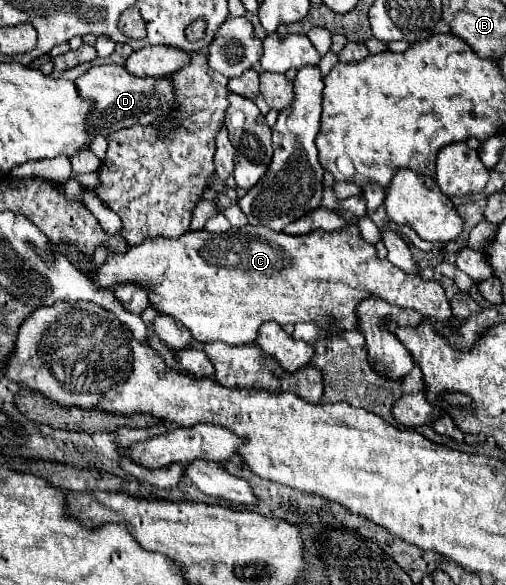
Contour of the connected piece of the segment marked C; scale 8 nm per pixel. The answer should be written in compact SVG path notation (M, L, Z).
M247 225L243 229L229 229L225 233L209 233L207 229L183 233L177 239L155 237L145 239L137 247L129 247L127 253L109 253L107 261L93 273L91 257L75 251L71 245L57 245L55 253L63 253L75 267L95 275L99 287L113 287L117 283L141 283L149 287L149 301L159 313L175 317L183 323L191 335L201 343L223 341L227 345L255 343L259 327L267 321L277 321L279 325L315 321L321 331L329 335L339 335L343 331L359 329L357 305L375 295L403 309L413 309L423 317L433 317L439 323L451 323L453 311L445 297L445 289L437 281L425 281L421 275L403 273L399 267L391 265L387 259L379 259L375 247L365 243L359 235L357 225L349 225L343 231L311 231L307 235L287 235L277 233L267 227Z

